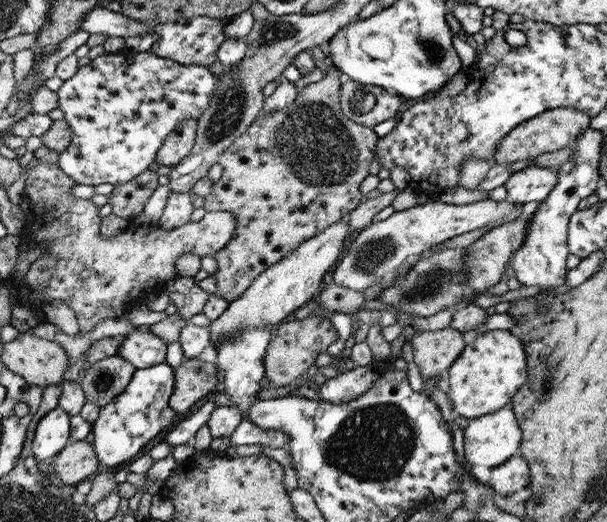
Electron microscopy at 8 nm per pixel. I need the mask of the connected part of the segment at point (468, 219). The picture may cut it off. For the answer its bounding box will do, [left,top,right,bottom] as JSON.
[332,199,523,292]

